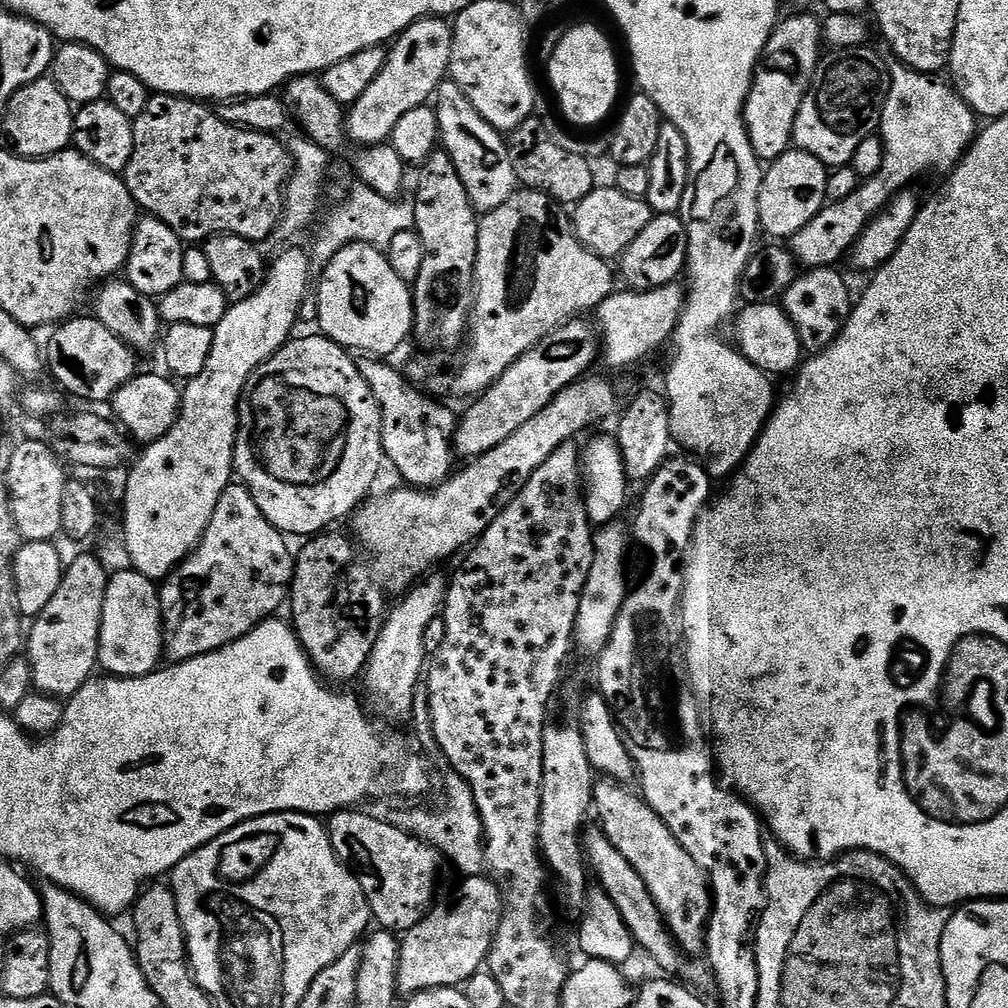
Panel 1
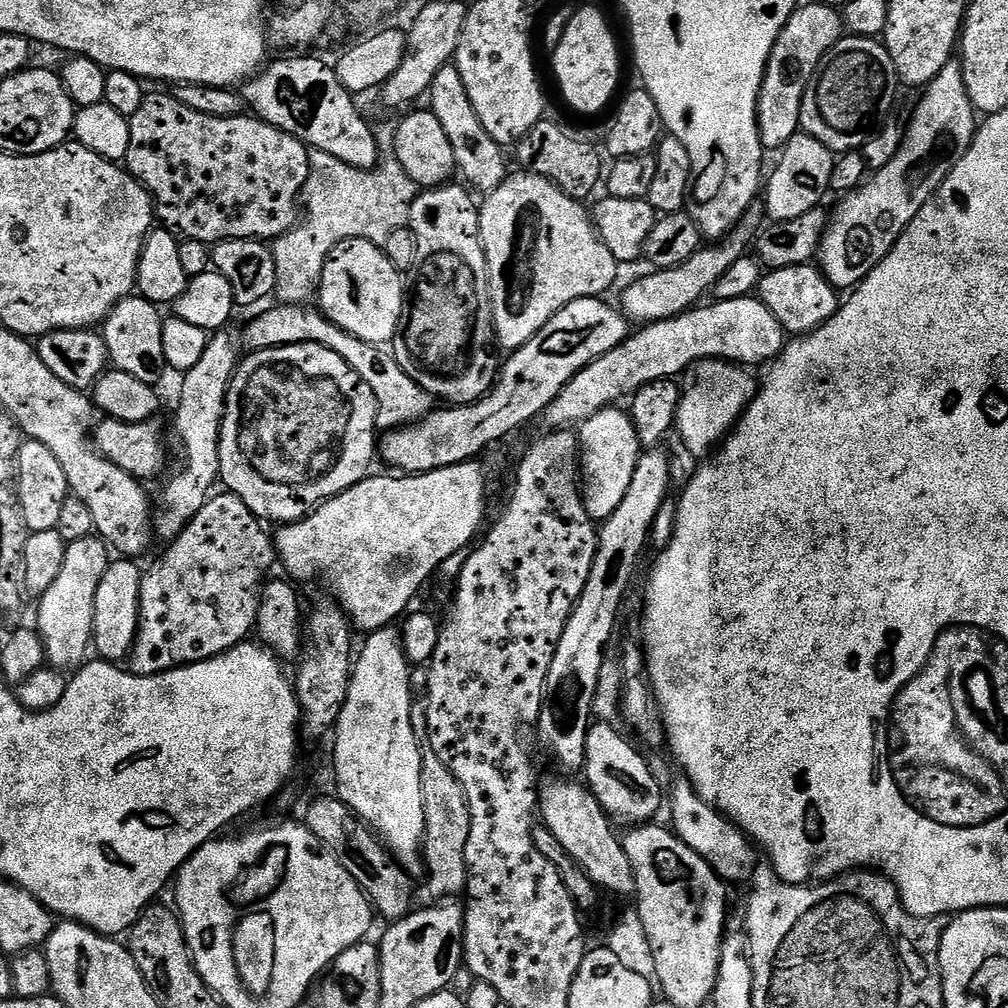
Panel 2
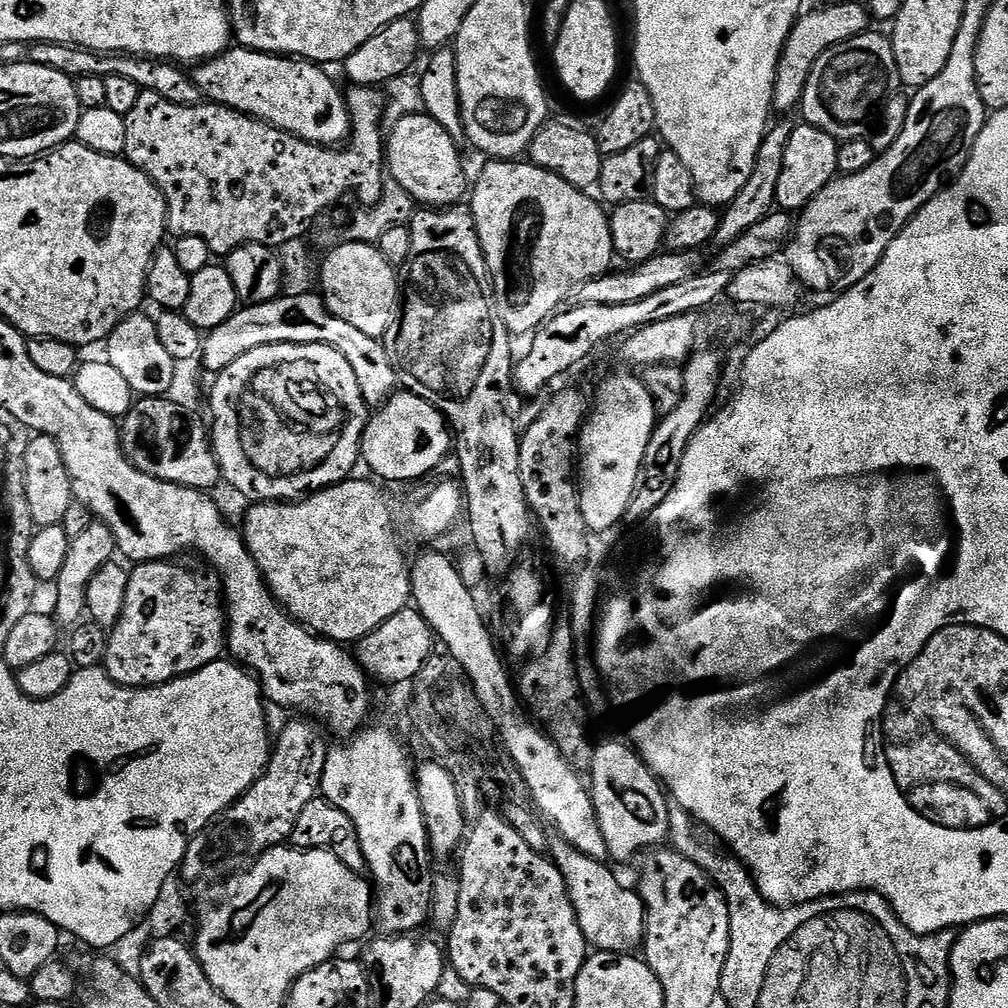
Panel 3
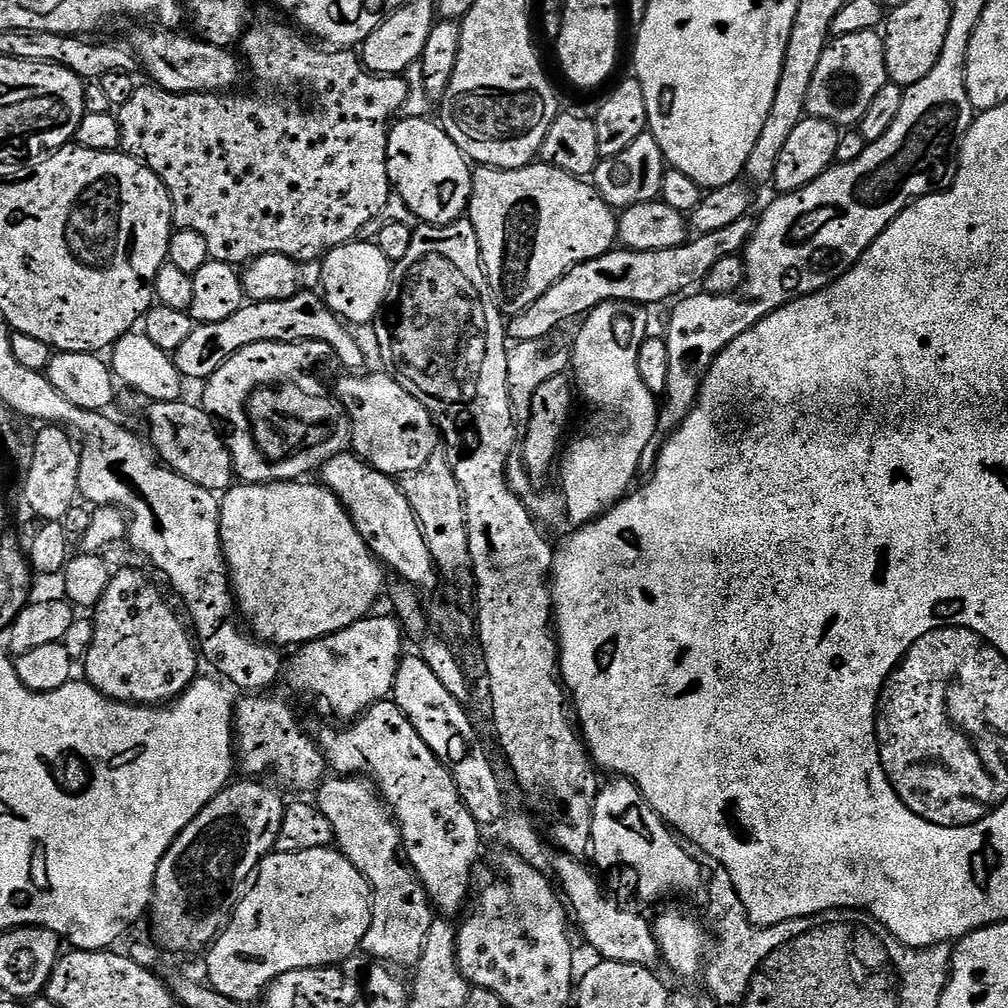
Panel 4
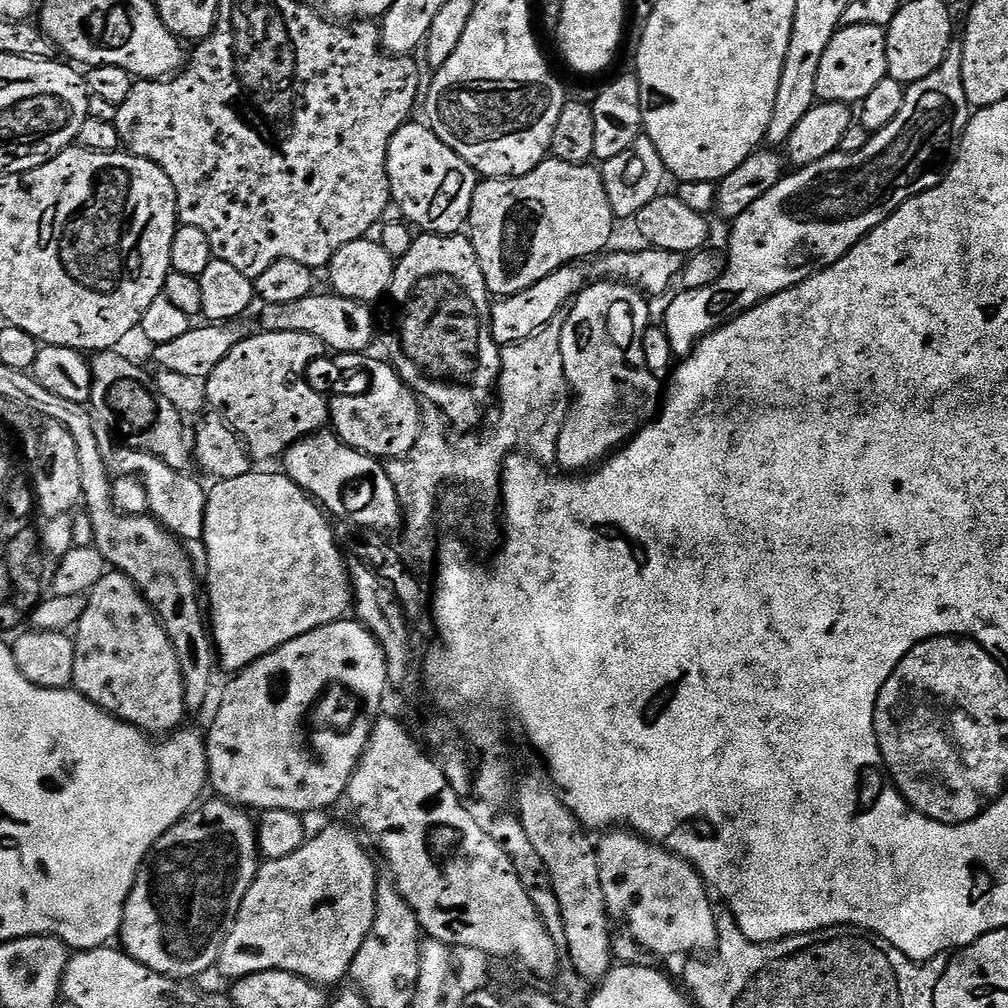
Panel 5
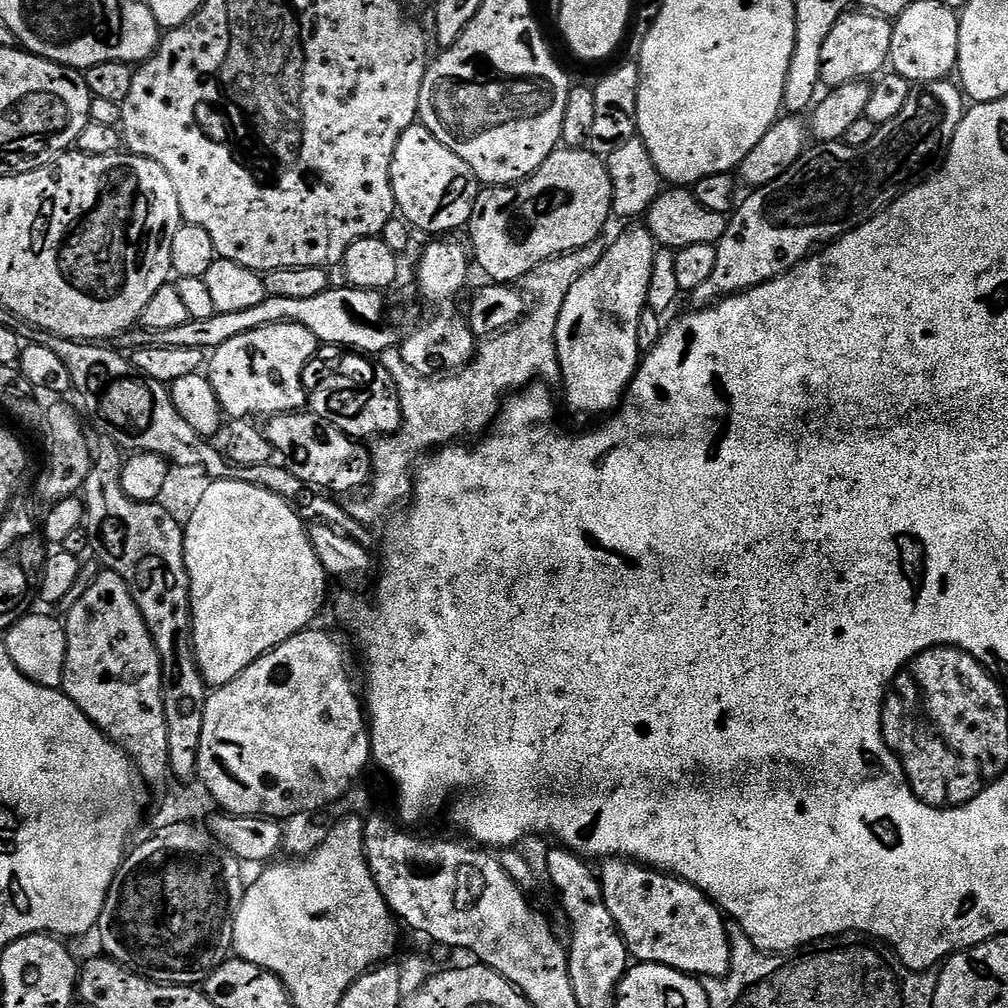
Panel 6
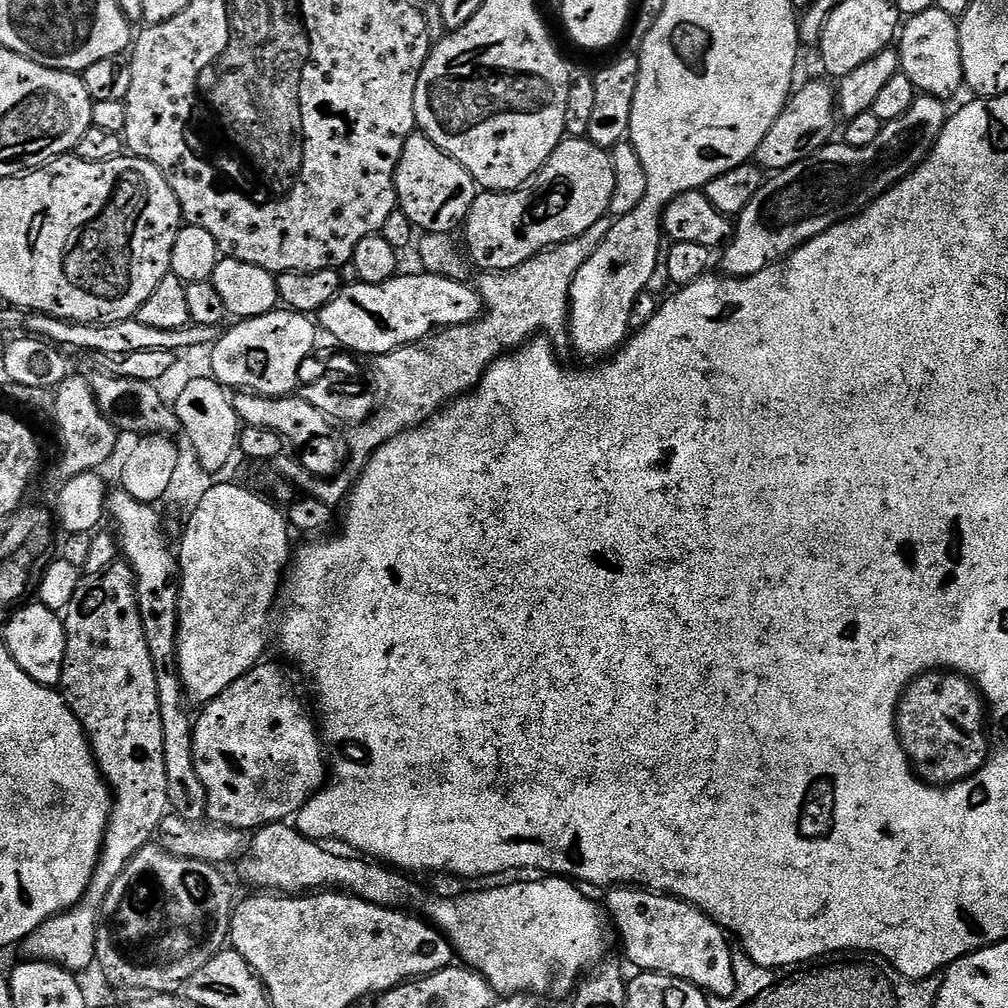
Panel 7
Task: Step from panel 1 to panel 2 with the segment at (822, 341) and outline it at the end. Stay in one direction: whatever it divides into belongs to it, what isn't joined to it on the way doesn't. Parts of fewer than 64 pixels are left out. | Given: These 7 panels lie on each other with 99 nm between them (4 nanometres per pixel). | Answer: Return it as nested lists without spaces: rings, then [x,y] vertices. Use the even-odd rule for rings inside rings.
[[[815,263],[799,264],[789,268],[773,268],[760,277],[758,298],[778,318],[785,333],[793,337],[807,336],[821,328],[840,309],[842,300],[838,289],[828,281]]]

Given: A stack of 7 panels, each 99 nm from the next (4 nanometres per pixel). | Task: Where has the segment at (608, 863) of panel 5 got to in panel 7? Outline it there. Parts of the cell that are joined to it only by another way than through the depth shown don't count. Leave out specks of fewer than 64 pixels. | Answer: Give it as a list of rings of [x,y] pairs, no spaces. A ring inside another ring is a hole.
[[[612,886],[607,892],[607,915],[614,925],[615,935],[617,932],[621,936],[620,944],[636,970],[660,972],[664,976],[685,980],[716,998],[734,994],[733,945],[728,945],[725,929],[715,924],[701,908],[676,896],[639,886]]]

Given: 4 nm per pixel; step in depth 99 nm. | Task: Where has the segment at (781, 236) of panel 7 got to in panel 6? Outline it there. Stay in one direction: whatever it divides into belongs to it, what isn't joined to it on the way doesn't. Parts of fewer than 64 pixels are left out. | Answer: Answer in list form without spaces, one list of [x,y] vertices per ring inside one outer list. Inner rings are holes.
[[[947,79],[939,80],[938,82],[930,82],[929,84],[921,84],[913,87],[910,98],[906,98],[906,106],[902,106],[902,110],[898,113],[898,118],[879,125],[874,134],[874,138],[870,138],[870,142],[866,142],[866,146],[851,148],[842,142],[824,142],[816,146],[820,148],[809,147],[804,155],[801,156],[800,160],[794,162],[794,166],[790,166],[790,170],[786,170],[786,174],[782,174],[782,178],[778,178],[774,182],[770,182],[761,188],[749,191],[747,193],[748,197],[746,197],[741,204],[739,201],[738,207],[731,213],[726,234],[720,239],[719,244],[716,245],[716,249],[718,250],[718,266],[714,266],[713,272],[710,273],[710,279],[707,280],[704,285],[698,286],[698,290],[694,290],[690,294],[690,300],[696,303],[693,305],[711,306],[715,304],[717,300],[722,300],[726,296],[731,296],[738,292],[745,292],[748,288],[770,282],[774,278],[778,278],[782,273],[790,271],[791,268],[799,264],[801,260],[807,260],[810,253],[817,246],[827,246],[831,244],[833,240],[838,239],[840,236],[845,236],[850,230],[862,226],[867,220],[877,216],[884,208],[889,208],[902,193],[907,192],[910,188],[915,188],[916,185],[931,176],[932,173],[937,171],[940,165],[943,164],[944,159],[948,157],[948,151],[952,145],[954,134],[958,130],[958,122],[962,122],[965,111],[966,97],[959,83]]]

